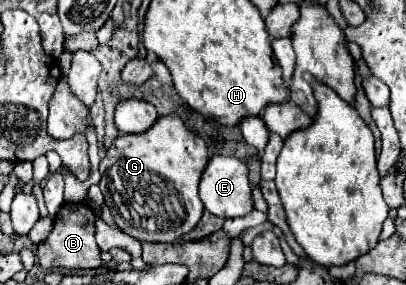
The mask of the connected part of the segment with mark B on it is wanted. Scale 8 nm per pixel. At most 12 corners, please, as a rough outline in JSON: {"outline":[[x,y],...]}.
{"outline":[[65,203],[39,243],[43,269],[99,269],[97,215]]}

